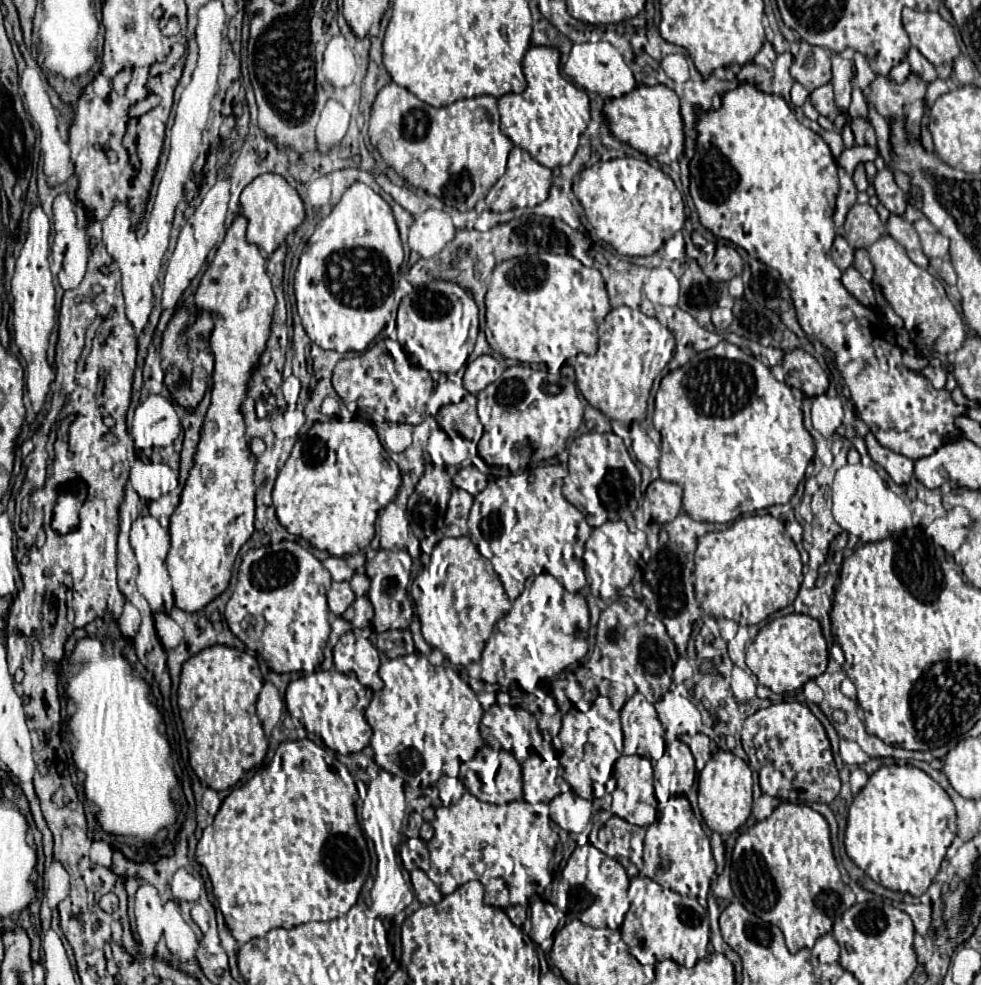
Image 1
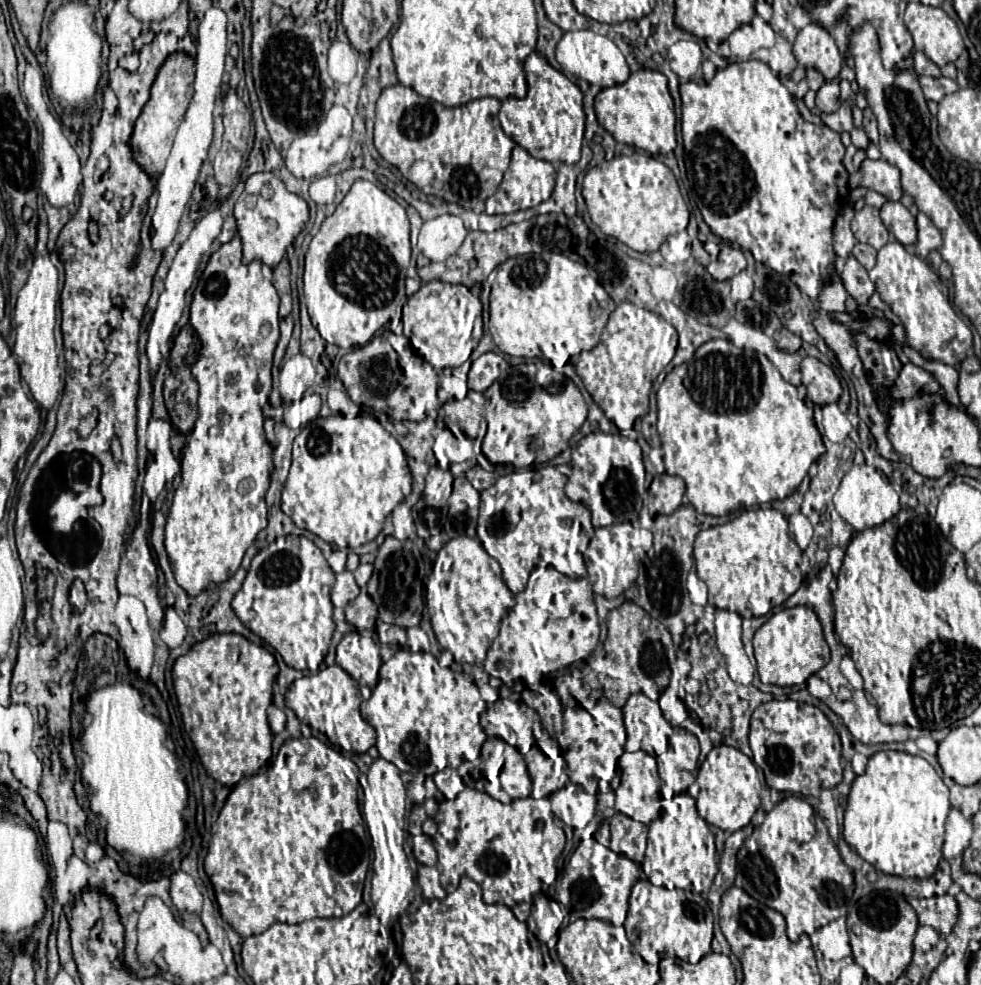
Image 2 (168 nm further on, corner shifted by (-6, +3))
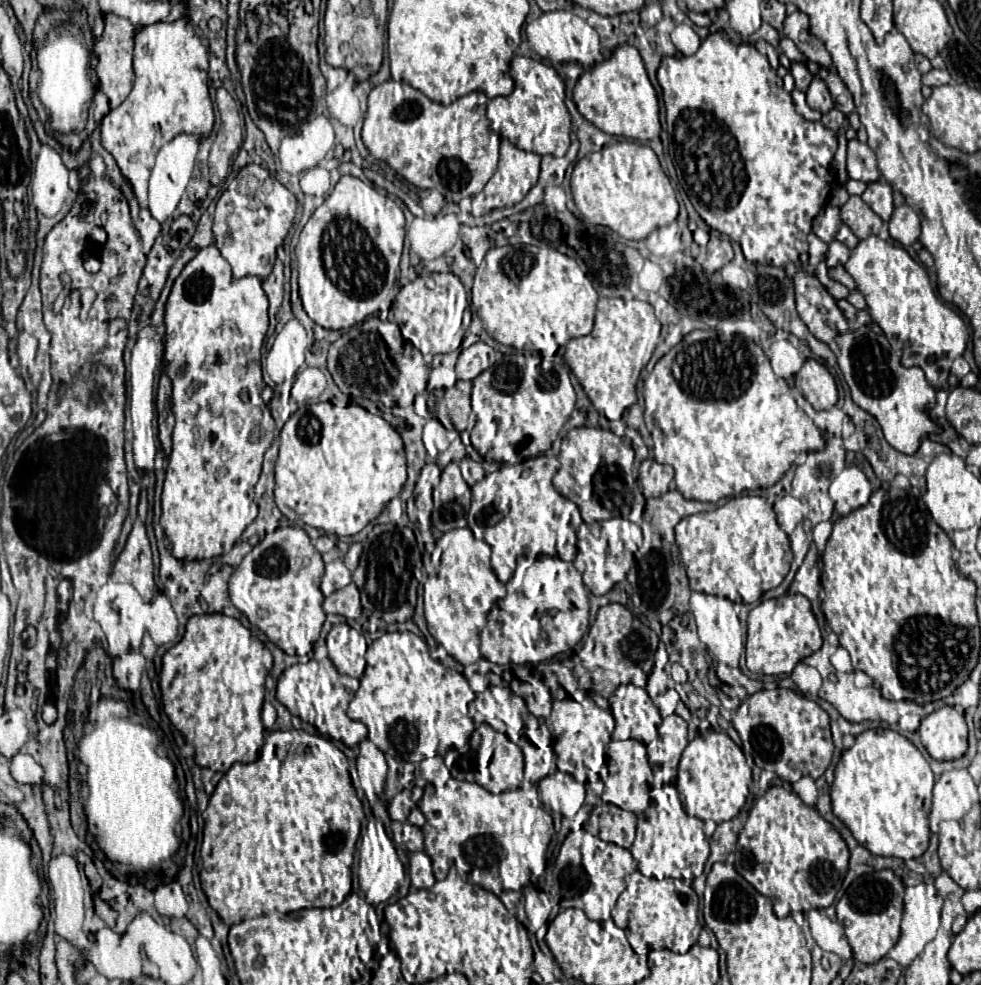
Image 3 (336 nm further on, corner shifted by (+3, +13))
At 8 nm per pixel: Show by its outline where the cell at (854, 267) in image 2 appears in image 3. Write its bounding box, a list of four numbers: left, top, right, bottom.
[826,240,850,268]

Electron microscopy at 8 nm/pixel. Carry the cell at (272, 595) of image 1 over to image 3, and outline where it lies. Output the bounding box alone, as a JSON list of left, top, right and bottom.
[228,526,324,656]

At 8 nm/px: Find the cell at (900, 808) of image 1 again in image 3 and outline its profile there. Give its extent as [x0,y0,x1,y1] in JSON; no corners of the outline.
[830,730,934,860]

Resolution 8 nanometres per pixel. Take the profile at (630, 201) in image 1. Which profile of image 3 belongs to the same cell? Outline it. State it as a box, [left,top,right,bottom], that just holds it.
[572,140,678,240]

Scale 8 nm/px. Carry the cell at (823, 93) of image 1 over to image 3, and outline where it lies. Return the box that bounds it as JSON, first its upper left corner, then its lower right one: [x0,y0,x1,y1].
[806,78,834,114]

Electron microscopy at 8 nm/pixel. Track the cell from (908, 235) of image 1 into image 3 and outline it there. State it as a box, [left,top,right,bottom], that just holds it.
[862,180,894,222]

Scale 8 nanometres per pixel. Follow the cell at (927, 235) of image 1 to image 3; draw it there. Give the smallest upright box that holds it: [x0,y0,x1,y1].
[888,204,922,246]

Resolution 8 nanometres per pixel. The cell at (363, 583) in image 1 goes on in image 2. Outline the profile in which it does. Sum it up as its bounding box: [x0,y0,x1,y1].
[353,564,373,588]

